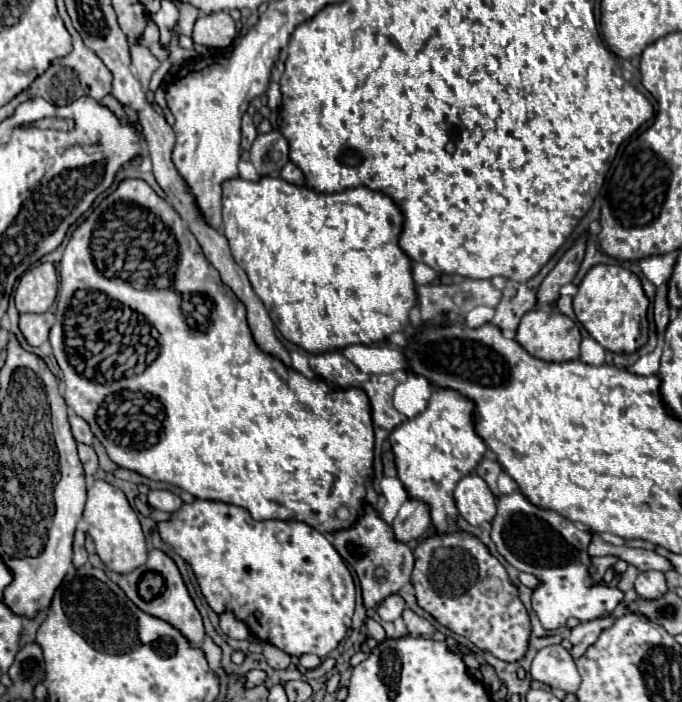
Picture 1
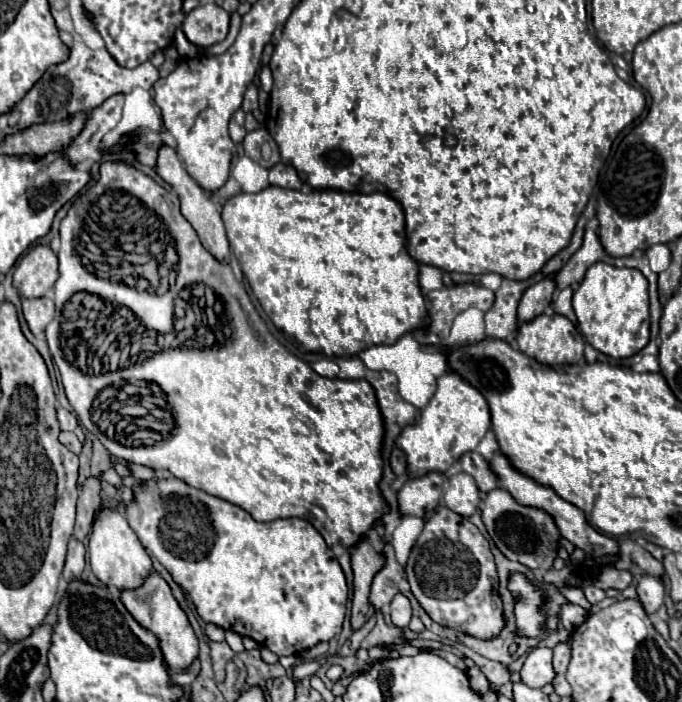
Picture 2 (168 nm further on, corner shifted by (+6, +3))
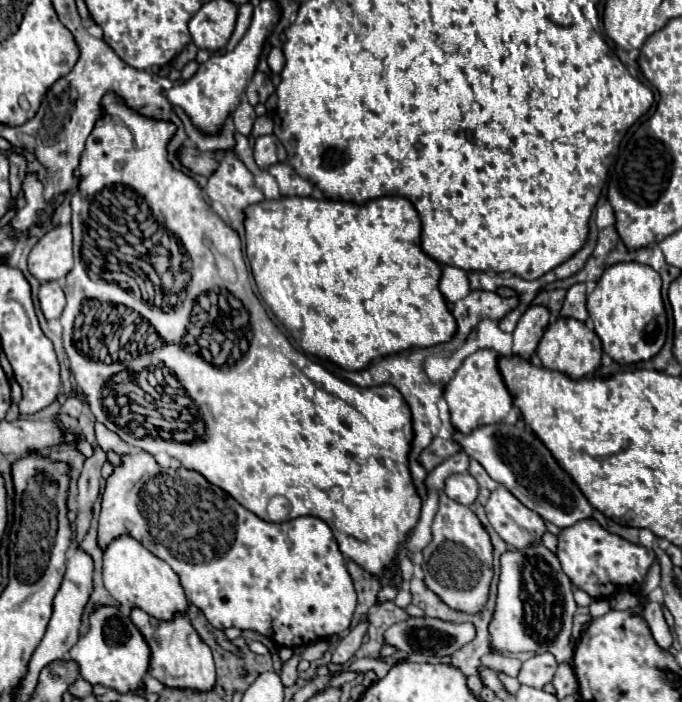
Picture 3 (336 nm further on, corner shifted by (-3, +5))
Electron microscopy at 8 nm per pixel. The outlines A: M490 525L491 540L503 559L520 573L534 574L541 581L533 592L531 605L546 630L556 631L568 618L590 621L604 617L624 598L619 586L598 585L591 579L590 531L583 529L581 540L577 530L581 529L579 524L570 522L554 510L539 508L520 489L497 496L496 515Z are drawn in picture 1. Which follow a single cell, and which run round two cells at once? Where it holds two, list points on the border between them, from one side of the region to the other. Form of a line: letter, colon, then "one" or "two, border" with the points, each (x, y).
A: one

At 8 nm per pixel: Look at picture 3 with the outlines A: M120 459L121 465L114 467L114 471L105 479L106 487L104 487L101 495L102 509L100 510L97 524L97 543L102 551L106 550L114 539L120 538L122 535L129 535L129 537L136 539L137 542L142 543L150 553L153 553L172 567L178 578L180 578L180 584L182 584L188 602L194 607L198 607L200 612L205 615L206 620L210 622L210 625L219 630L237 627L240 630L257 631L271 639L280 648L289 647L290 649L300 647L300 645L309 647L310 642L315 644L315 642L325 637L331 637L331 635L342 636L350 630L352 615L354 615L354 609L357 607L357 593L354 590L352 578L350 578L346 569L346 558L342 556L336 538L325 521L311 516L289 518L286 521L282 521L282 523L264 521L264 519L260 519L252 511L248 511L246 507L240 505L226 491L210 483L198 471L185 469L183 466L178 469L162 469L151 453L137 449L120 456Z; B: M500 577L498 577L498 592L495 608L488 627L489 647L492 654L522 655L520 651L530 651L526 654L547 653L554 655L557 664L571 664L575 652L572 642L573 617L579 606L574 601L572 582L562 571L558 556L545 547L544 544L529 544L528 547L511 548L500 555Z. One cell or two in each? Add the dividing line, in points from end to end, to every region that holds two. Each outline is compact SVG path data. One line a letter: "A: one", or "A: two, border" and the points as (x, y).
A: one
B: one

